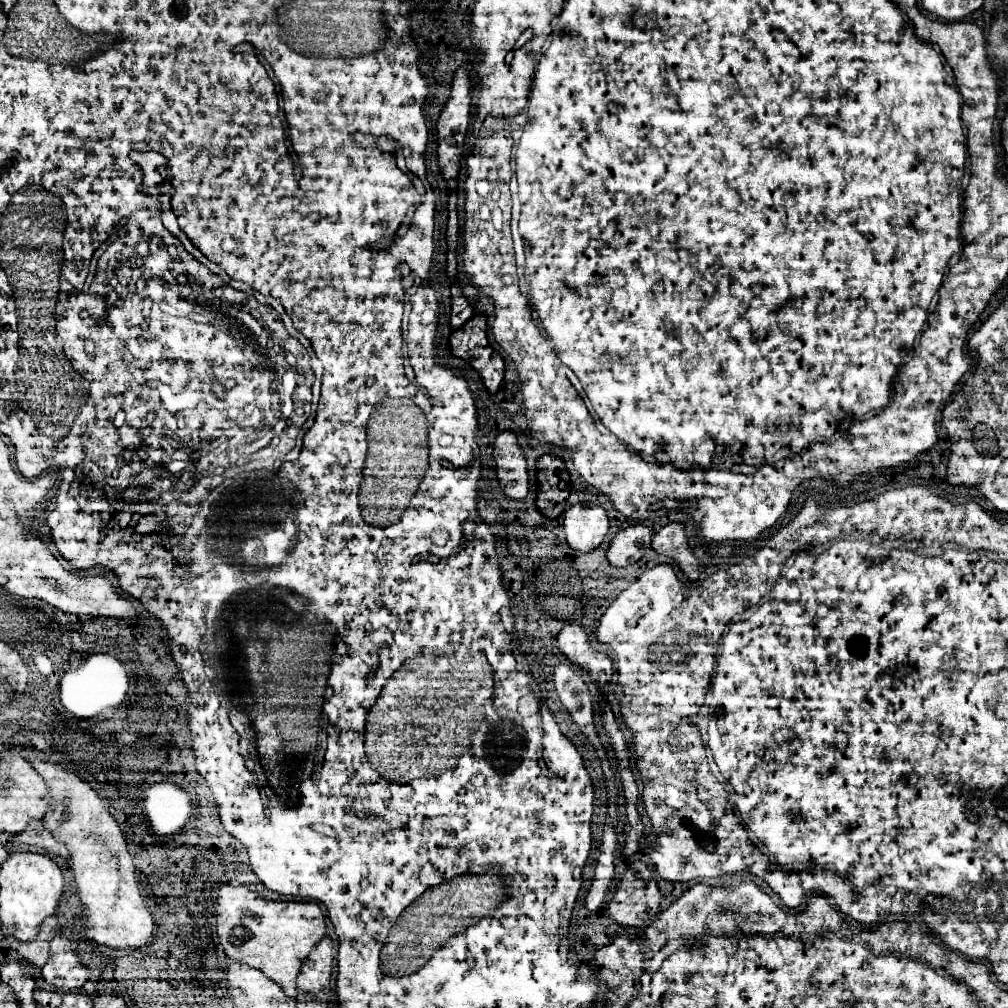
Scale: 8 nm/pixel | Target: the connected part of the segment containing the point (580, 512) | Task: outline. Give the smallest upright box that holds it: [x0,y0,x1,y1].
[564,503,610,551]

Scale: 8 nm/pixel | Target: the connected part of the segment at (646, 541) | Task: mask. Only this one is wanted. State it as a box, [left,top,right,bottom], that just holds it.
[608,525,654,567]

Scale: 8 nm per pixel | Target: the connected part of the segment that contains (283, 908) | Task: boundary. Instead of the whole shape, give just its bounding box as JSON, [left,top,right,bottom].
[216,885,326,997]

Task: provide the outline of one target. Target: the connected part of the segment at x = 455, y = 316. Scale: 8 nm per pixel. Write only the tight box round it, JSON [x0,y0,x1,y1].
[452,295,474,327]

